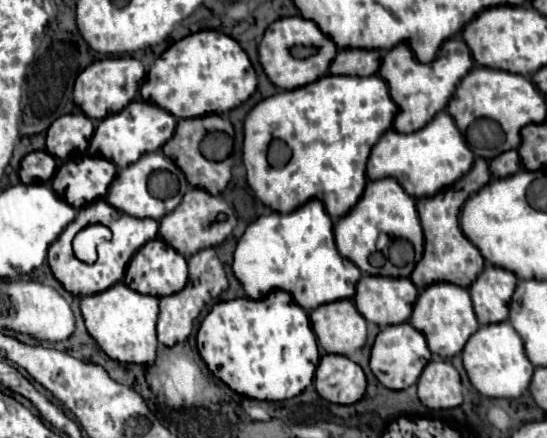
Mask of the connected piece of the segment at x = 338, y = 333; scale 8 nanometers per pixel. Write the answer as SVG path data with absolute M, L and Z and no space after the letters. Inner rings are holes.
M348 299L320 305L310 313L310 321L324 353L350 357L366 343L366 319Z

